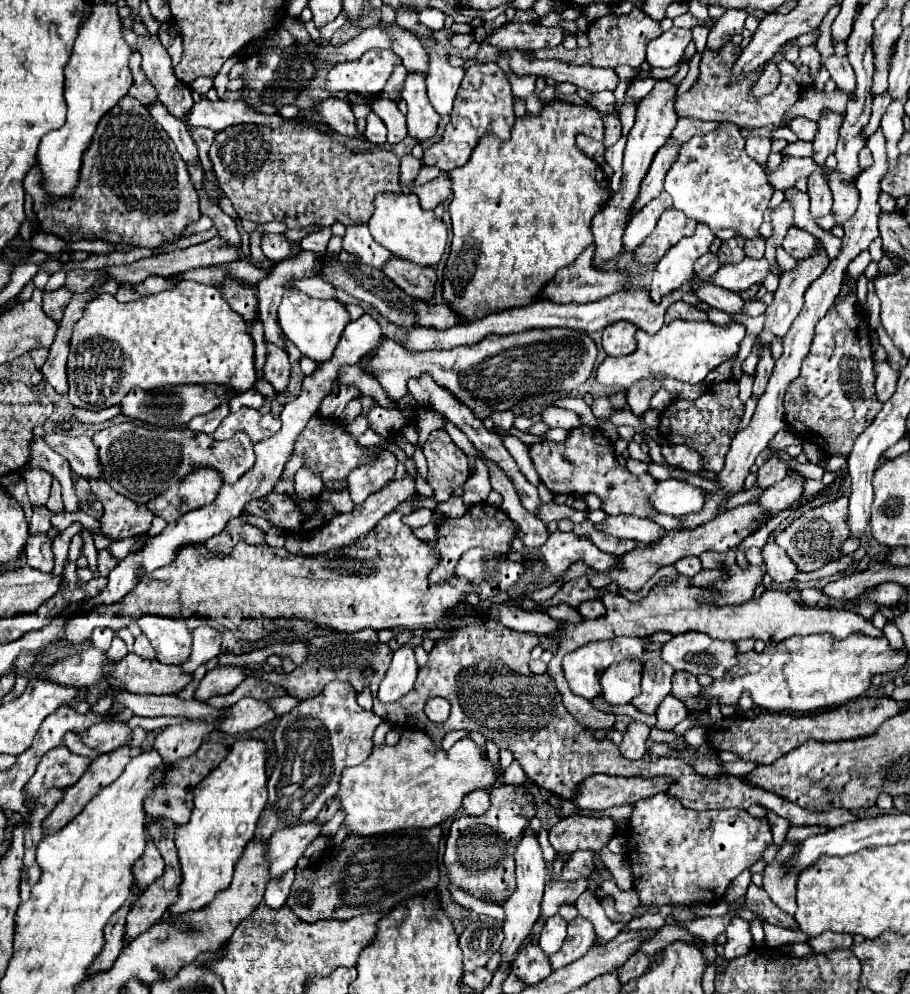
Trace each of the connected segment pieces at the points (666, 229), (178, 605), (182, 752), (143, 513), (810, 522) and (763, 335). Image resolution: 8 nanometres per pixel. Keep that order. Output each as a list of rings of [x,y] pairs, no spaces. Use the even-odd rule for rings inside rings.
[[[668,208],[658,218],[654,232],[636,248],[634,258],[642,264],[656,264],[680,238],[692,236],[696,230],[696,220],[684,216],[684,212],[676,208]]]
[[[412,496],[404,504],[400,504],[394,512],[384,516],[372,532],[366,536],[360,536],[354,544],[344,548],[332,548],[328,552],[320,554],[292,554],[286,548],[272,548],[268,544],[246,544],[238,542],[234,550],[226,556],[216,556],[208,552],[206,544],[184,544],[176,558],[158,568],[156,572],[146,574],[144,570],[138,572],[140,580],[136,588],[124,596],[120,602],[110,606],[94,606],[94,608],[80,608],[76,614],[72,614],[64,624],[64,634],[54,642],[56,646],[78,646],[92,638],[94,628],[110,628],[118,632],[120,628],[126,628],[132,620],[152,614],[152,616],[168,616],[168,618],[212,618],[212,620],[260,620],[260,622],[272,622],[274,618],[298,618],[302,622],[312,622],[326,630],[338,630],[338,632],[356,632],[362,628],[416,628],[424,624],[432,624],[440,618],[444,618],[452,608],[462,604],[462,598],[468,596],[472,590],[478,594],[480,590],[468,582],[462,576],[455,576],[451,580],[445,580],[440,584],[430,584],[430,570],[438,564],[440,552],[432,548],[430,544],[418,540],[414,532],[402,524],[402,516],[410,514],[412,502],[418,496]]]
[[[188,720],[180,726],[168,726],[156,736],[152,750],[156,750],[162,756],[168,768],[176,760],[196,752],[204,736],[210,732],[214,732],[214,728],[208,728],[208,724],[204,724],[202,720]]]
[[[90,480],[92,494],[102,502],[104,514],[98,520],[100,532],[110,540],[124,540],[148,532],[152,524],[152,512],[146,504],[136,504],[118,492],[114,492],[106,480]]]
[[[842,496],[842,498],[834,500],[834,502],[822,504],[822,506],[818,506],[818,508],[810,508],[810,510],[804,512],[800,518],[796,518],[788,528],[784,528],[780,534],[776,534],[774,540],[776,540],[778,546],[782,546],[782,548],[786,550],[788,558],[796,564],[796,568],[798,568],[800,572],[814,572],[814,570],[820,570],[824,564],[834,562],[834,560],[838,560],[838,558],[842,556],[840,546],[842,546],[842,542],[846,542],[846,540],[850,538],[850,526],[846,524],[846,520],[848,520],[848,498]]]
[[[818,244],[818,250],[816,250],[816,252],[812,252],[806,260],[800,260],[798,266],[796,266],[794,270],[784,272],[784,274],[780,276],[780,286],[778,286],[778,290],[774,292],[774,302],[772,302],[772,304],[768,306],[768,310],[766,310],[764,330],[758,334],[758,340],[756,340],[756,344],[752,346],[750,356],[748,356],[748,358],[744,360],[744,364],[742,364],[742,372],[744,372],[744,374],[754,376],[754,374],[756,374],[756,364],[758,364],[758,360],[760,360],[760,352],[762,352],[762,348],[770,348],[774,338],[784,338],[784,336],[786,336],[786,332],[790,330],[794,318],[796,318],[796,316],[800,314],[800,310],[802,310],[802,304],[804,304],[804,292],[808,290],[808,286],[810,286],[816,278],[822,276],[822,272],[828,268],[828,262],[830,262],[830,258],[828,258],[824,246]]]

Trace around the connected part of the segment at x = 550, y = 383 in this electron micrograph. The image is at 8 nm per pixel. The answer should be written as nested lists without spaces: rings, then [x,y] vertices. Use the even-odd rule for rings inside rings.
[[[546,328],[546,330],[524,330],[518,334],[510,336],[486,336],[484,340],[472,344],[472,346],[460,346],[452,348],[448,352],[408,352],[404,346],[396,344],[392,338],[386,338],[378,352],[374,354],[370,368],[374,370],[374,378],[384,386],[388,396],[394,402],[400,402],[400,398],[408,392],[406,382],[412,376],[420,376],[420,372],[428,372],[438,384],[444,384],[452,394],[456,394],[480,420],[488,418],[492,412],[498,410],[510,410],[520,396],[534,396],[540,394],[544,388],[558,388],[560,394],[570,394],[576,390],[580,384],[584,384],[590,374],[594,372],[594,362],[596,362],[596,344],[590,340],[586,332],[580,330],[568,330],[568,328]]]

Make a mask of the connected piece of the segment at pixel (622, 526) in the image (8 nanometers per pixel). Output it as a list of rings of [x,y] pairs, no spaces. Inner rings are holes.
[[[608,516],[604,522],[594,526],[598,532],[624,538],[624,540],[636,540],[636,542],[652,542],[660,536],[662,528],[654,524],[652,520],[646,518],[636,518],[636,516]]]

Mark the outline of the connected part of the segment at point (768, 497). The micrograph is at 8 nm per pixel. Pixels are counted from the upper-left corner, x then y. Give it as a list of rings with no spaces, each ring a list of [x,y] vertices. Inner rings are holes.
[[[786,476],[784,480],[772,484],[760,498],[760,504],[768,508],[768,512],[778,514],[786,506],[790,506],[794,500],[798,500],[804,492],[804,480],[796,480],[792,476]]]

